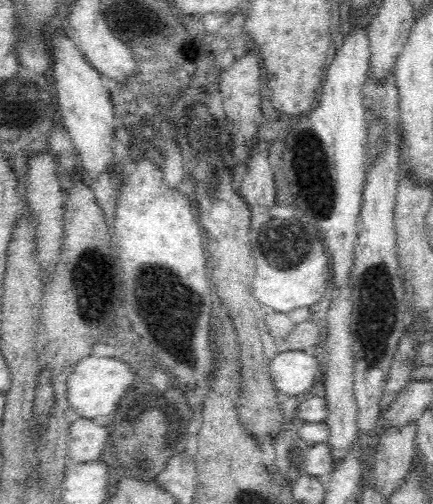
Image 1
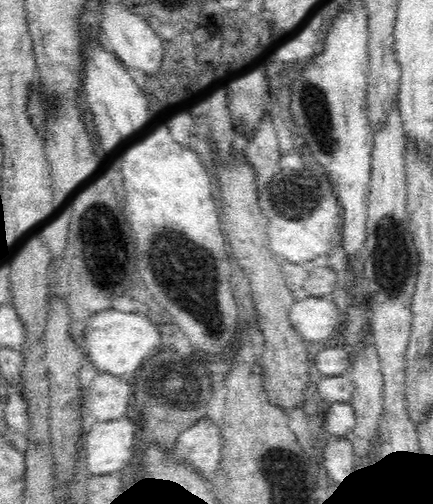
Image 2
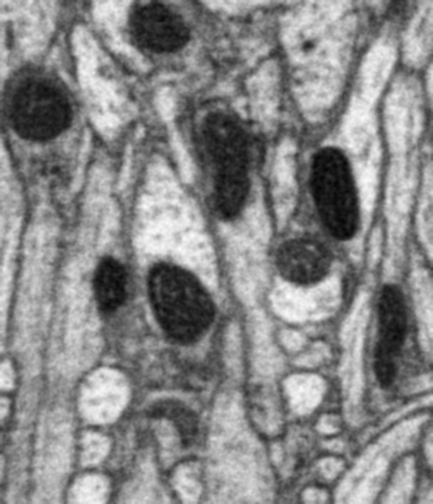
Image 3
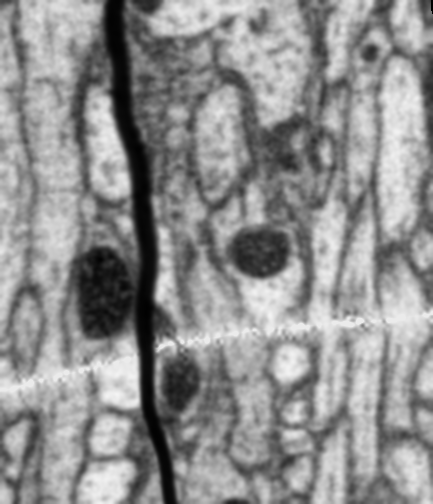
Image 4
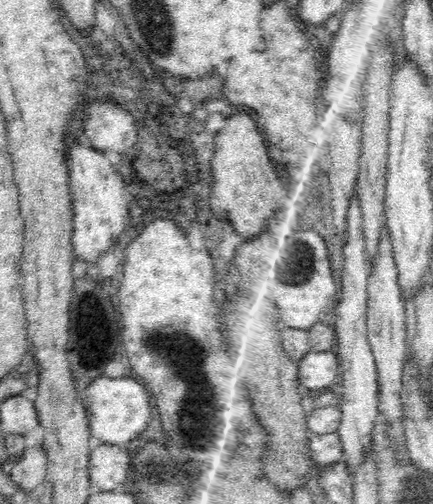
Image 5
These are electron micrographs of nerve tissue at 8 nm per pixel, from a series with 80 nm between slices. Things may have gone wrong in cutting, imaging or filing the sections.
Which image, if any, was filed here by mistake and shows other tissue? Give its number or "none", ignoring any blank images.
none

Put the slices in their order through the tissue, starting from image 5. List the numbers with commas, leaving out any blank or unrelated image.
5, 4, 2, 1, 3

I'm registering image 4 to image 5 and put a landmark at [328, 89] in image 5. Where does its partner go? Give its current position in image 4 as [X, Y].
[320, 73]

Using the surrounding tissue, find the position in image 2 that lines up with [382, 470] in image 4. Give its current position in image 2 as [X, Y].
[415, 420]

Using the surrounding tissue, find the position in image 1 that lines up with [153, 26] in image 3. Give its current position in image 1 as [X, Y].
[126, 17]

